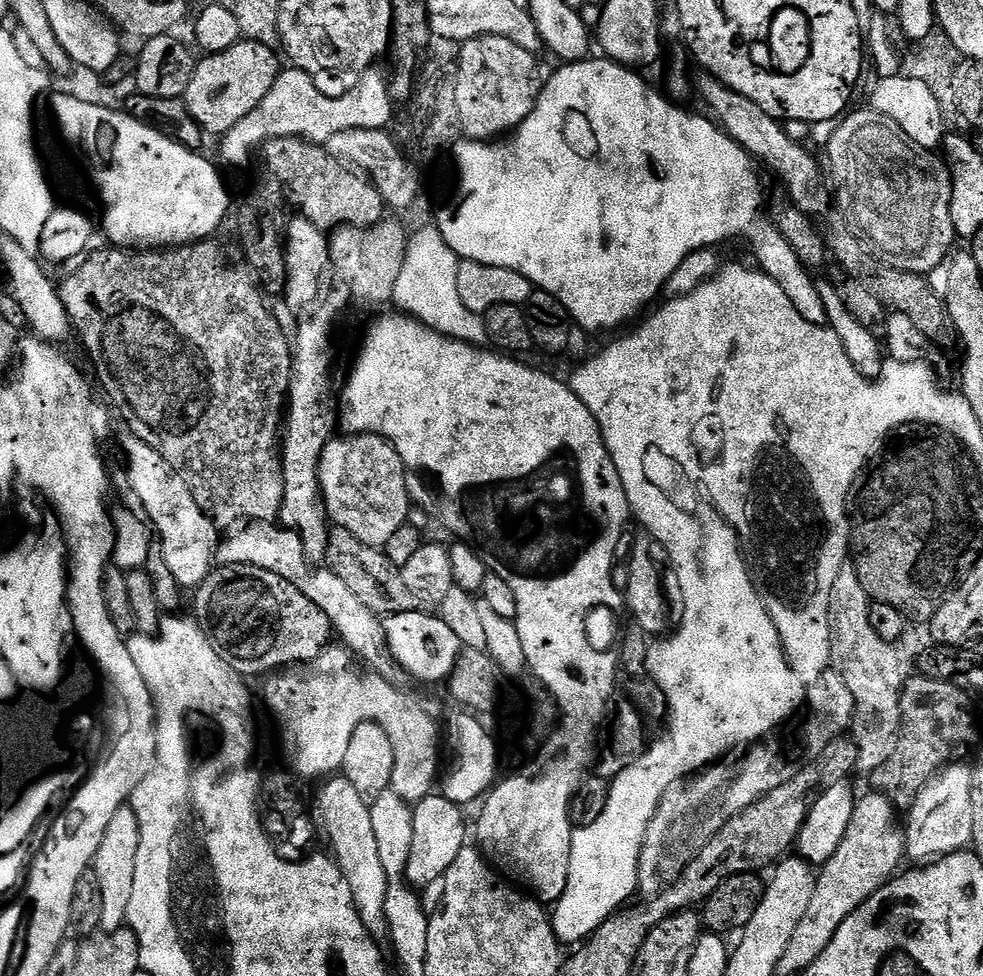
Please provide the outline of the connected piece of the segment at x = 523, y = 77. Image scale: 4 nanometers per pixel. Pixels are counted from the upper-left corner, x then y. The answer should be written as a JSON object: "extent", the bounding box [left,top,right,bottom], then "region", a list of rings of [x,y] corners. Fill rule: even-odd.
{"extent":[458,37,538,141],"region":[[[504,37],[465,40],[458,59],[458,128],[467,139],[491,141],[520,127],[534,110],[538,95],[536,59]]]}

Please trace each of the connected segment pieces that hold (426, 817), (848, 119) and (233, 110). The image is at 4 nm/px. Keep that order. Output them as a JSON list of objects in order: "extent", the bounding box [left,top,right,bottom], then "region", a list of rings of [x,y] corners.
[{"extent":[404,794,470,890],"region":[[[433,794],[422,798],[411,809],[412,841],[410,854],[404,867],[404,874],[413,889],[423,890],[430,882],[442,878],[450,866],[454,866],[454,858],[466,847],[470,828],[464,825],[461,805],[450,801],[443,794]]]},{"extent":[826,110,958,277],"region":[[[871,110],[856,112],[853,116],[845,115],[836,126],[828,140],[826,168],[830,173],[831,187],[832,184],[836,187],[836,200],[844,211],[841,213],[843,219],[848,221],[849,229],[883,264],[894,266],[894,270],[927,277],[928,272],[934,271],[940,263],[941,267],[949,259],[953,251],[952,243],[958,240],[950,218],[952,175],[948,172],[947,163],[939,159],[936,161],[929,149],[919,148],[904,133],[902,126],[898,126],[894,118],[886,118],[886,114]]]},{"extent":[182,38,282,137],"region":[[[241,38],[234,46],[230,46],[230,50],[205,55],[204,60],[201,59],[197,63],[194,78],[190,78],[190,86],[184,92],[182,99],[188,107],[188,113],[209,137],[223,137],[224,133],[230,131],[239,120],[246,118],[246,114],[250,114],[250,110],[254,110],[254,106],[258,106],[262,98],[266,98],[270,86],[274,86],[274,82],[280,77],[282,71],[281,57],[279,55],[276,57],[272,51],[273,49],[267,44]]]}]

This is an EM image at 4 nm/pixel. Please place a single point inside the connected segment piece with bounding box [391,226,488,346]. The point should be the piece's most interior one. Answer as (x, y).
(427, 289)

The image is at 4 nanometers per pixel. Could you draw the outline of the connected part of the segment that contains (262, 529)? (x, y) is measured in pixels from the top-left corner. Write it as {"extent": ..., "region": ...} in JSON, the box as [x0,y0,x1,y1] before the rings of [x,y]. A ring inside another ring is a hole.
{"extent":[216,521,402,683],"region":[[[249,521],[241,526],[229,529],[226,538],[217,545],[216,561],[221,567],[230,565],[252,565],[259,569],[277,573],[280,578],[289,581],[296,589],[300,589],[306,598],[318,606],[331,622],[339,641],[357,659],[364,660],[377,677],[391,683],[399,683],[402,670],[393,658],[387,644],[387,634],[383,619],[368,606],[363,605],[355,597],[350,586],[342,581],[332,569],[312,570],[306,558],[305,547],[295,531],[271,521]],[[279,526],[279,527],[278,527]],[[235,528],[238,528],[234,530]]]}

